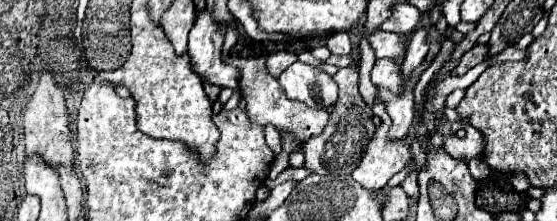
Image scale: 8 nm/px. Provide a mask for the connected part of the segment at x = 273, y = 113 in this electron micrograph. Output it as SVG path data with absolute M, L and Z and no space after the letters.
M229 54L225 56L223 60L225 64L231 64L235 68L239 68L241 72L241 80L239 80L239 86L241 86L241 92L243 92L243 98L247 102L247 114L249 114L249 120L253 124L273 124L277 130L285 130L285 132L291 132L297 136L297 142L303 144L305 140L309 140L311 136L317 136L323 132L323 128L327 126L327 120L329 120L329 112L325 108L311 108L303 102L297 102L297 100L289 100L285 96L285 90L279 86L277 78L271 76L265 68L265 62L267 62L267 56L259 56L259 58L231 58Z

